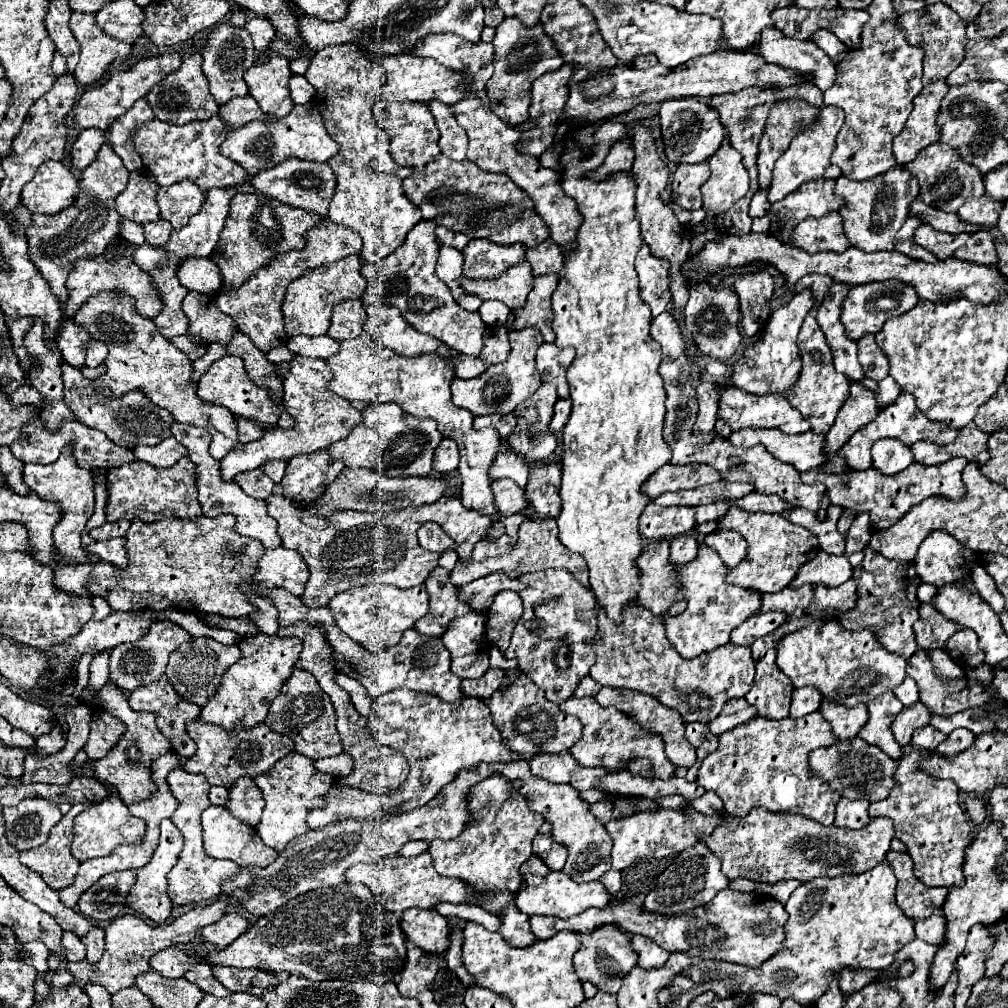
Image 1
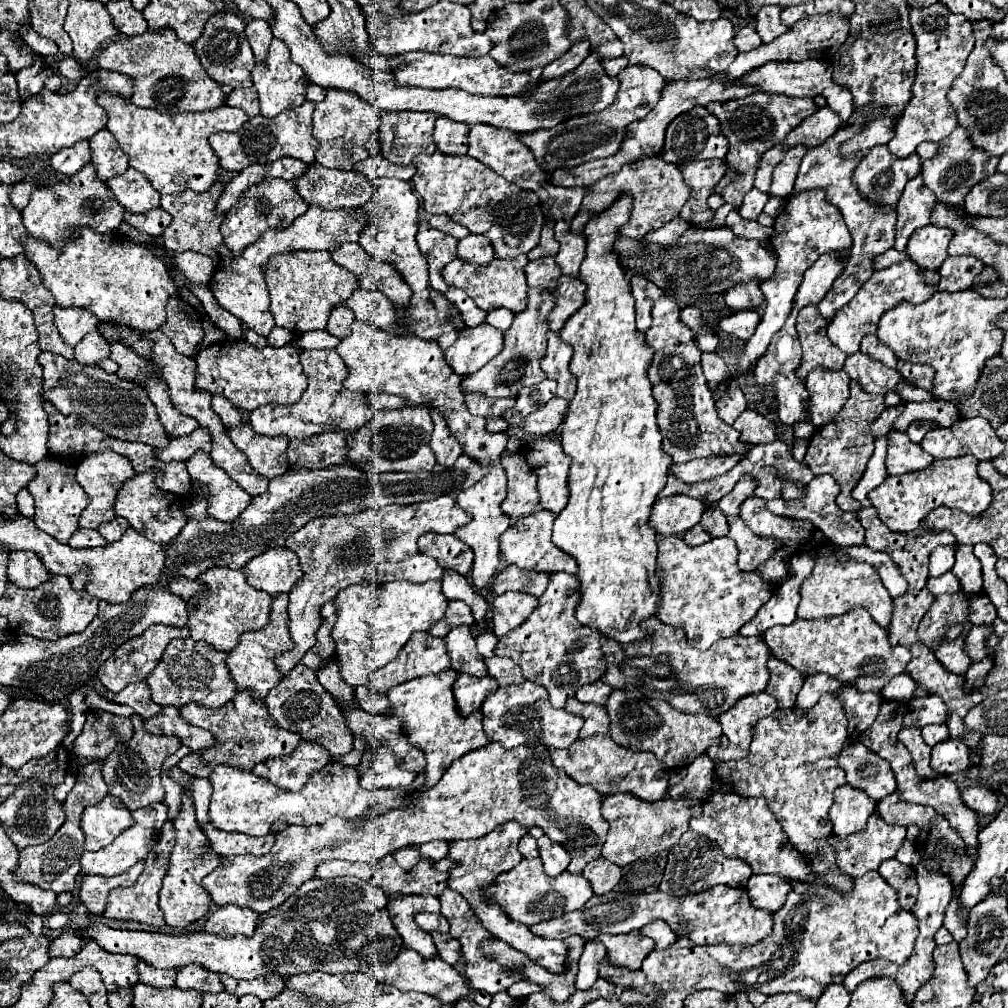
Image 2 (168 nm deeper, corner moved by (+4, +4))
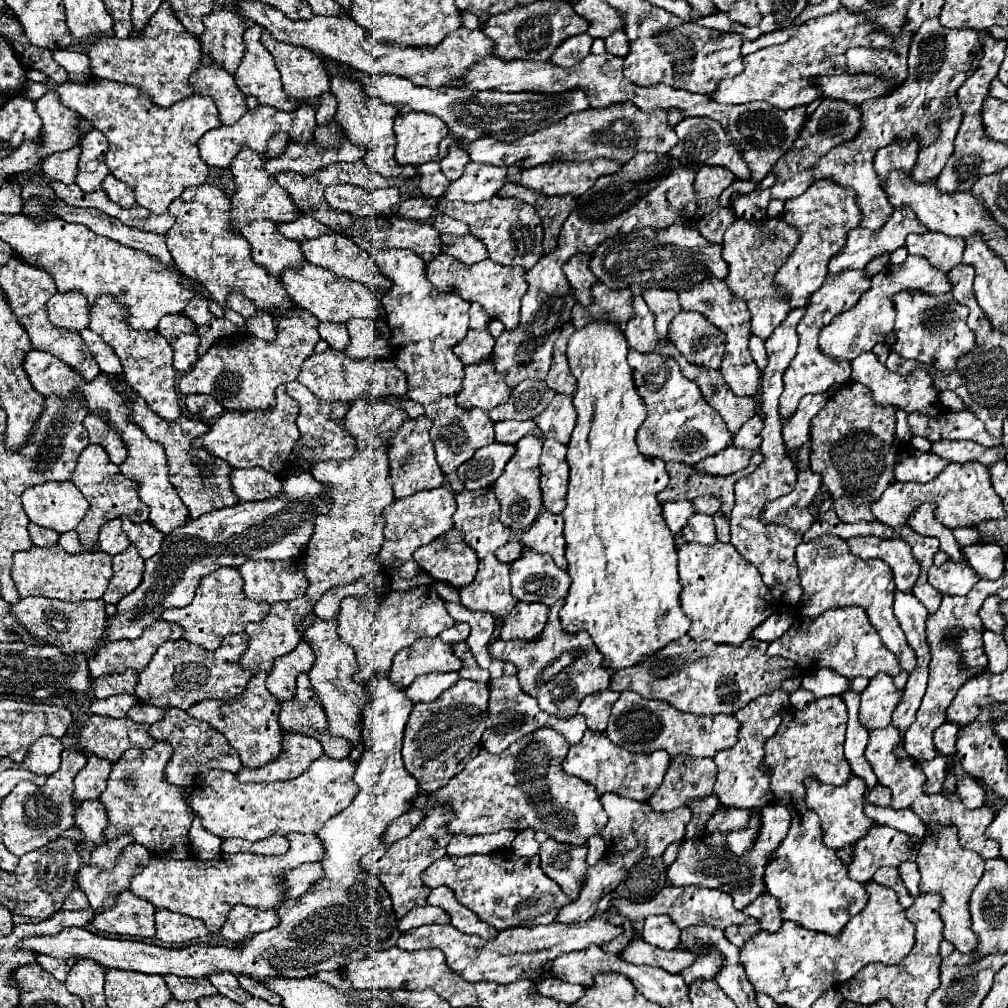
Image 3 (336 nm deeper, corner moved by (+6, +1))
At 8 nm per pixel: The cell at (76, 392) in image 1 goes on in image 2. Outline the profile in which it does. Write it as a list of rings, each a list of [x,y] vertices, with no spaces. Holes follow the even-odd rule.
[[[42,352],[38,362],[44,368],[44,398],[50,400],[64,416],[80,416],[84,422],[90,422],[98,430],[106,432],[112,438],[142,442],[154,448],[168,446],[168,434],[158,420],[156,406],[148,398],[146,390],[130,380],[120,380],[114,374],[106,374],[98,366],[84,366],[76,360],[68,360],[60,354]]]

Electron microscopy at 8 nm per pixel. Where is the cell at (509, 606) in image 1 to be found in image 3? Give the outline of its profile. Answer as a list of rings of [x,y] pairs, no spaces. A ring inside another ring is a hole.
[[[518,603],[500,627],[500,639],[536,641],[548,623],[548,607],[542,603]]]

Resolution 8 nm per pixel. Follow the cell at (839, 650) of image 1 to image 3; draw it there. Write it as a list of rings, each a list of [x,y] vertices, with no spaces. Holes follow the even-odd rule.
[[[862,607],[830,609],[814,619],[796,617],[792,627],[780,639],[768,645],[768,653],[790,659],[804,669],[830,667],[846,679],[854,679],[858,675],[872,679],[876,673],[896,677],[902,671],[898,667],[898,659],[886,651],[884,643],[878,639],[878,633],[866,619],[866,611],[862,611]]]

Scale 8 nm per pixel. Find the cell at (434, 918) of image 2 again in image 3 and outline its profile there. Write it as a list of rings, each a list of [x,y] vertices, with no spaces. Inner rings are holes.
[[[432,905],[414,907],[410,913],[406,913],[404,917],[398,919],[398,929],[408,931],[412,927],[420,927],[420,925],[428,925],[428,923],[446,925],[446,923],[450,923],[450,915],[444,909],[432,907]]]

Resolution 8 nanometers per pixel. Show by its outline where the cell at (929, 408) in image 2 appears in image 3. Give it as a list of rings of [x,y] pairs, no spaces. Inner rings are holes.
[[[970,411],[942,415],[942,419],[926,419],[926,415],[908,415],[908,423],[918,437],[926,437],[932,443],[942,439],[970,439],[984,447],[998,447],[1002,445],[1002,437],[992,437],[984,423],[972,415]]]

